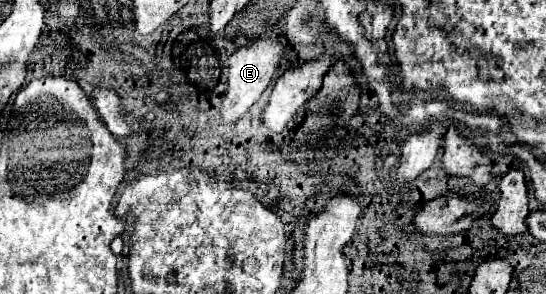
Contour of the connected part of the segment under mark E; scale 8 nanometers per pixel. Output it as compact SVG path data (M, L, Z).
M254 41L252 45L246 45L238 49L230 59L228 59L228 79L226 79L226 91L222 93L222 103L220 103L220 123L222 125L234 125L240 121L250 107L260 99L264 89L270 85L278 65L280 65L280 53L282 45L274 41Z

